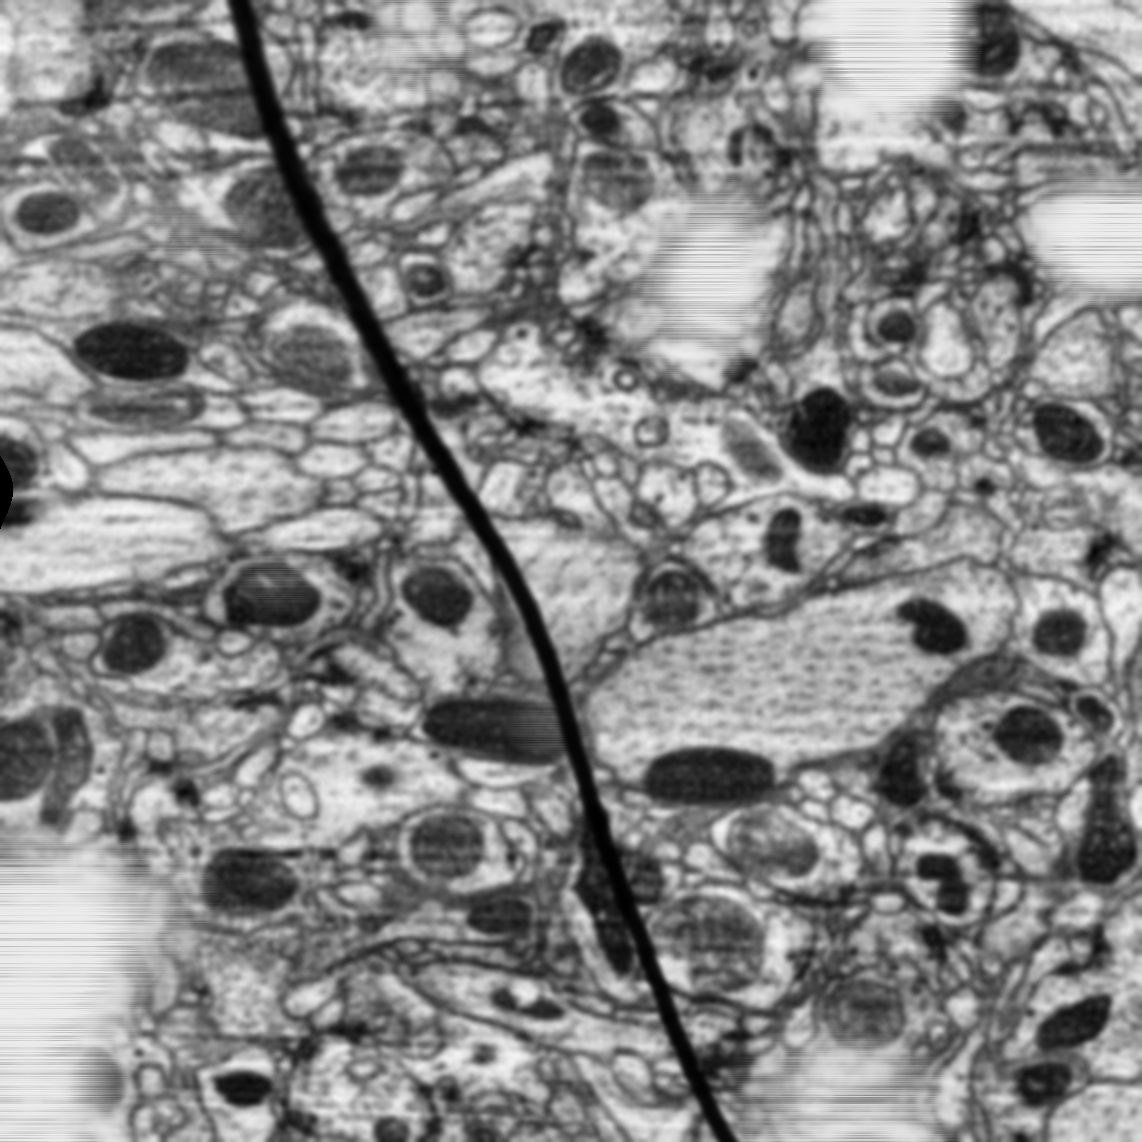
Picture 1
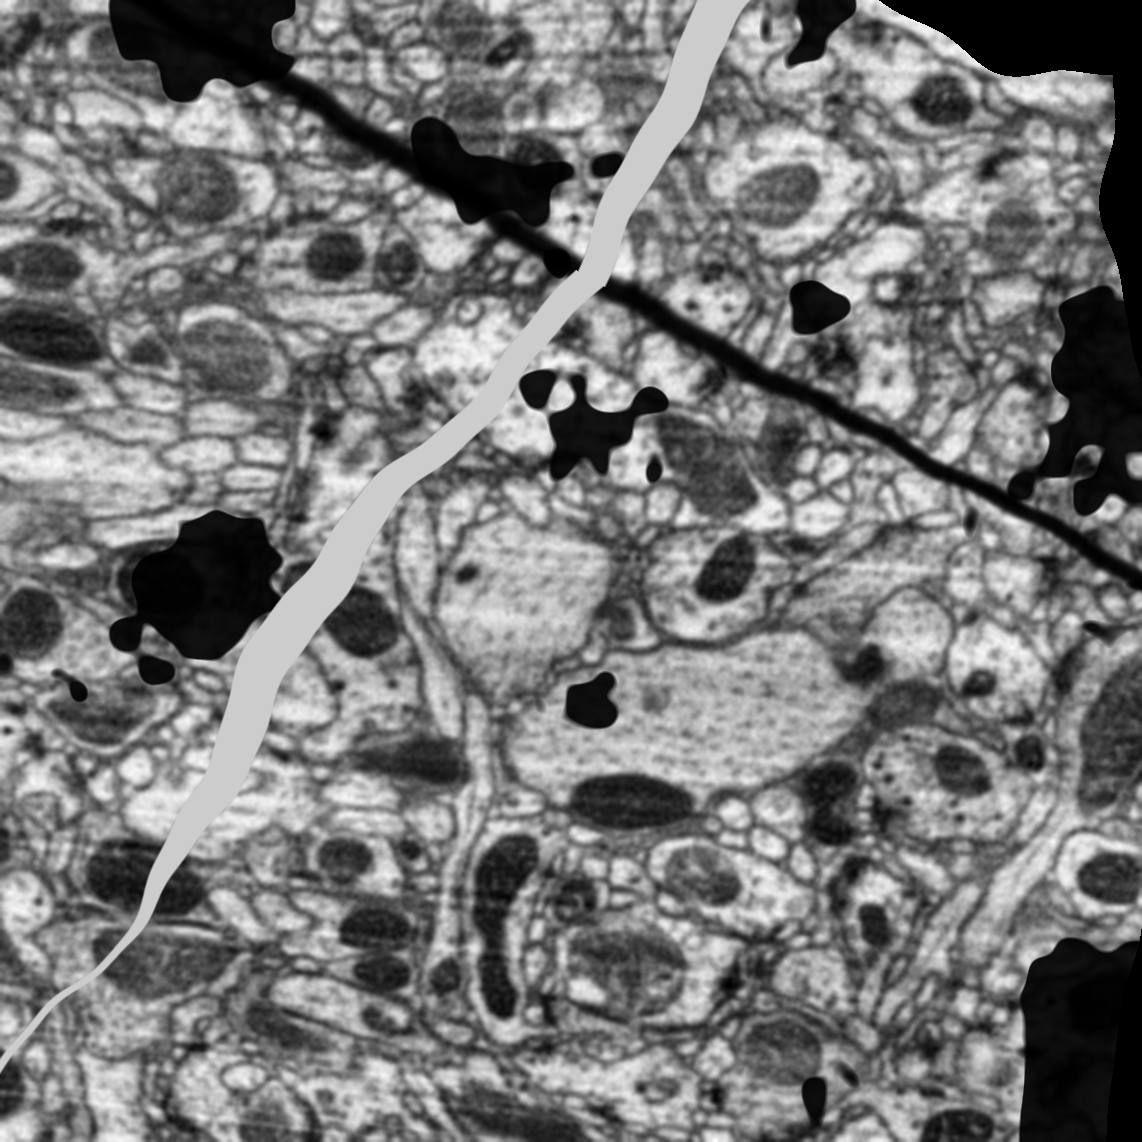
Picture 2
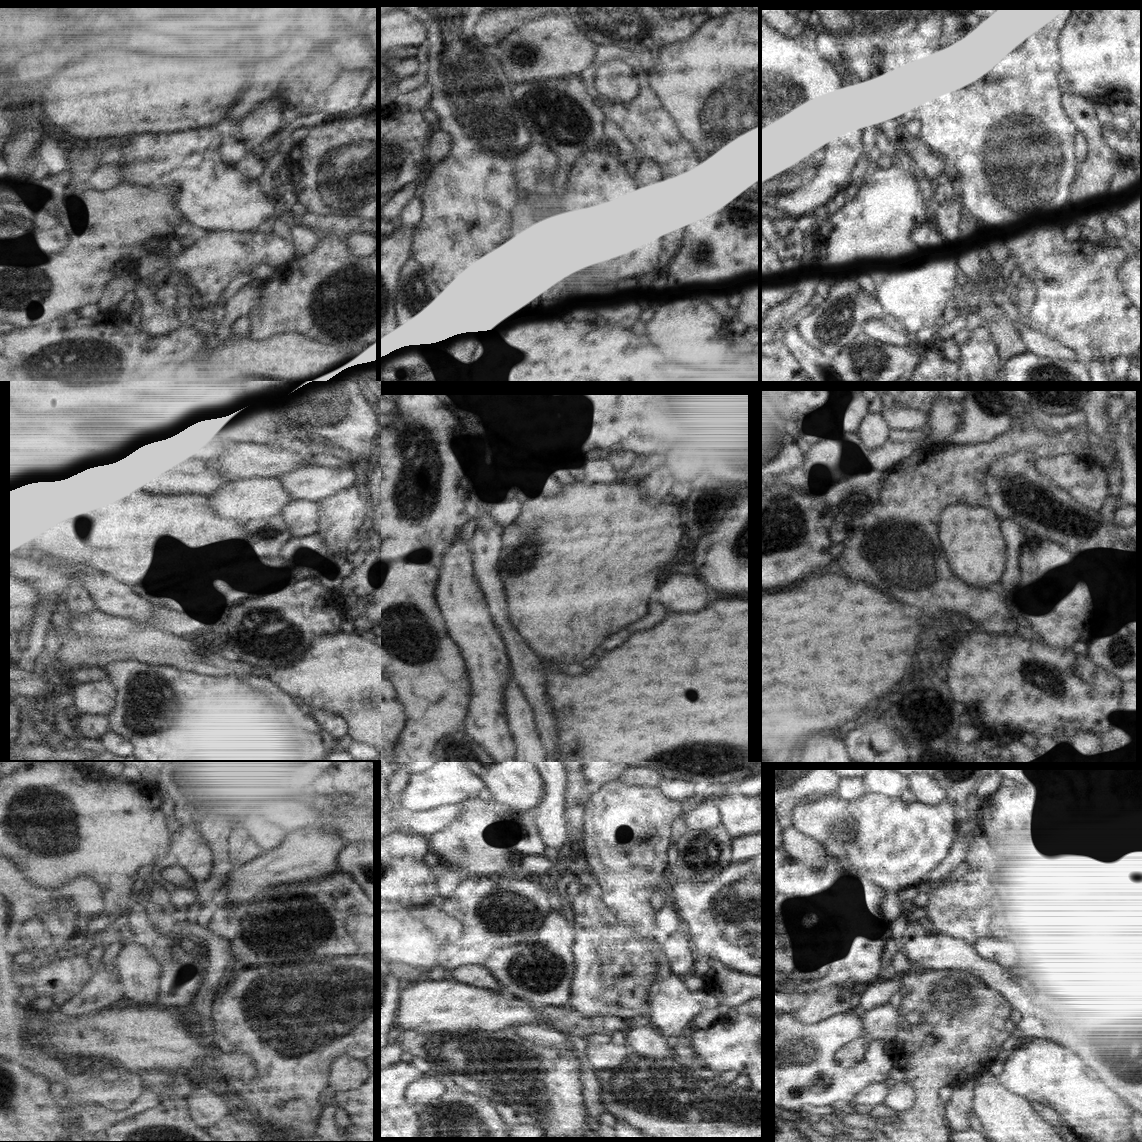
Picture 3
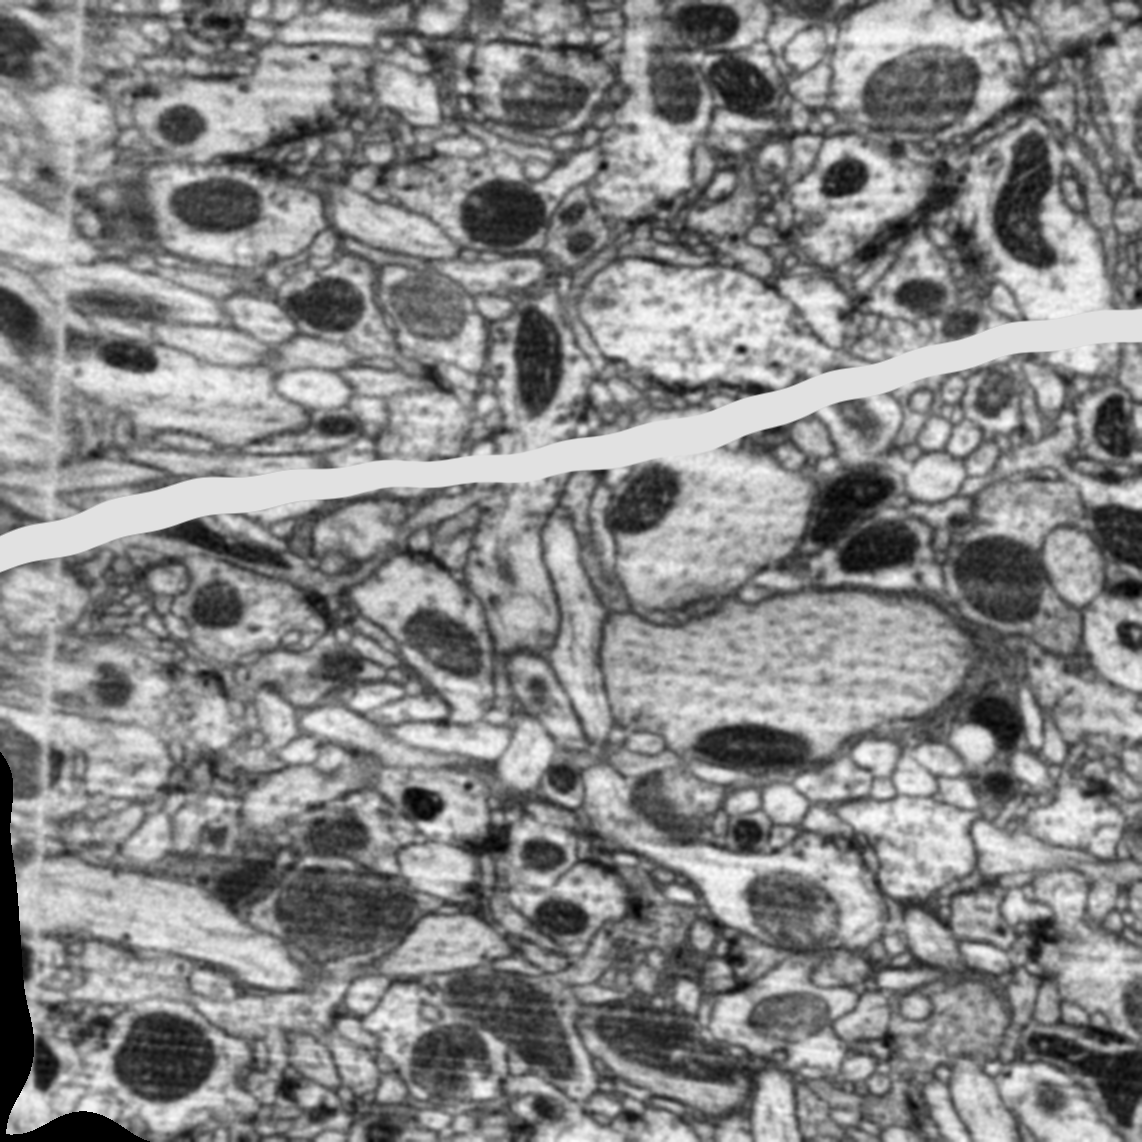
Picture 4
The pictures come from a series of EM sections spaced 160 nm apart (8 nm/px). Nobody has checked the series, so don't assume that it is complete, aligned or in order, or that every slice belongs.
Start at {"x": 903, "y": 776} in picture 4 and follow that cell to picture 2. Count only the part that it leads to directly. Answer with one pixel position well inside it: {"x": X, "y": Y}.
{"x": 762, "y": 841}

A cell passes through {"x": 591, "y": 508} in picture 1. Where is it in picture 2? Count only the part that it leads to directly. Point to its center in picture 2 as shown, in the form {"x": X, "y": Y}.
{"x": 532, "y": 501}

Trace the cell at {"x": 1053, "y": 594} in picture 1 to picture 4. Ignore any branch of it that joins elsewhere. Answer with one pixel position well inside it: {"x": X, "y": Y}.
{"x": 1138, "y": 643}

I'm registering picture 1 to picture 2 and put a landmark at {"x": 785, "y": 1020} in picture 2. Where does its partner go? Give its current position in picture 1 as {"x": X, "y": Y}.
{"x": 864, "y": 983}

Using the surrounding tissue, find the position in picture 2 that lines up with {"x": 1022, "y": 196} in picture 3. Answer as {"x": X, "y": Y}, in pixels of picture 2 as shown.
{"x": 1006, "y": 267}

